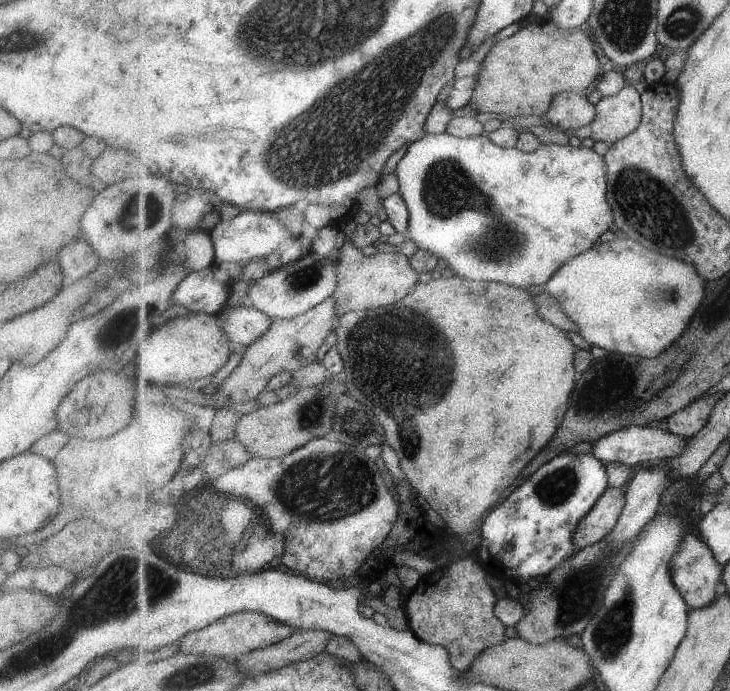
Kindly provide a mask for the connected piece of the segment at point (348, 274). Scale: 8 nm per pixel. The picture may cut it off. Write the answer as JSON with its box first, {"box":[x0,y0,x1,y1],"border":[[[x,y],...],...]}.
{"box":[332,241,419,319],"border":[[[345,241],[340,252],[339,268],[337,268],[337,290],[332,295],[337,298],[339,319],[349,312],[395,304],[398,300],[407,298],[413,292],[413,288],[417,286],[419,272],[411,266],[409,250],[407,249],[403,249],[399,253],[385,254],[385,252],[381,252],[371,256],[363,256],[359,249],[356,250],[355,246],[350,247]]]}

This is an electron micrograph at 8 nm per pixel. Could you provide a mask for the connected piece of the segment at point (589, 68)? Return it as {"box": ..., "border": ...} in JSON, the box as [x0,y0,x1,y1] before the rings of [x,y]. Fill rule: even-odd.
{"box":[471,17,603,118],"border":[[[538,17],[535,22],[523,26],[509,38],[494,44],[485,58],[480,62],[477,76],[477,86],[471,98],[471,106],[479,112],[489,112],[504,118],[517,118],[517,116],[543,116],[547,115],[553,100],[562,92],[584,93],[593,82],[597,82],[597,72],[603,73],[603,62],[597,64],[595,42],[580,28],[565,30],[555,24],[555,20]]]}

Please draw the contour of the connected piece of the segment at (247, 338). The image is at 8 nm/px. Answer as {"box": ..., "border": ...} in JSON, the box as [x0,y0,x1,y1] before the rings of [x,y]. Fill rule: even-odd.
{"box":[221,302,273,347],"border":[[[248,302],[237,308],[229,308],[221,320],[221,328],[227,332],[236,347],[257,342],[273,324],[272,317]]]}

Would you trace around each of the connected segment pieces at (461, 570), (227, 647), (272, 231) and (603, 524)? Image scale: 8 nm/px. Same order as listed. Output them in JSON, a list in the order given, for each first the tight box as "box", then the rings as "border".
[{"box":[407,558,507,672],"border":[[[467,558],[422,575],[407,598],[408,627],[421,640],[447,648],[459,672],[469,670],[487,648],[506,640],[507,627],[496,613],[499,596],[489,586],[489,578],[481,563]]]},{"box":[177,612,299,658],"border":[[[239,612],[226,616],[213,622],[201,630],[191,631],[182,636],[179,641],[180,649],[177,652],[195,654],[195,656],[215,656],[215,658],[236,658],[249,652],[263,650],[279,644],[289,638],[299,629],[292,628],[289,624],[283,624],[281,620],[275,620],[271,616],[255,612]]]},{"box":[211,210,293,266],"border":[[[243,210],[242,214],[230,220],[217,221],[213,224],[211,230],[211,238],[215,245],[216,264],[235,262],[242,266],[246,263],[251,263],[251,260],[263,260],[269,254],[279,251],[281,244],[293,237],[291,228],[277,218],[276,212],[256,210]]]},{"box":[573,486,627,549],"border":[[[610,486],[573,532],[575,548],[582,549],[604,540],[617,526],[625,504],[627,504],[626,491]]]}]

